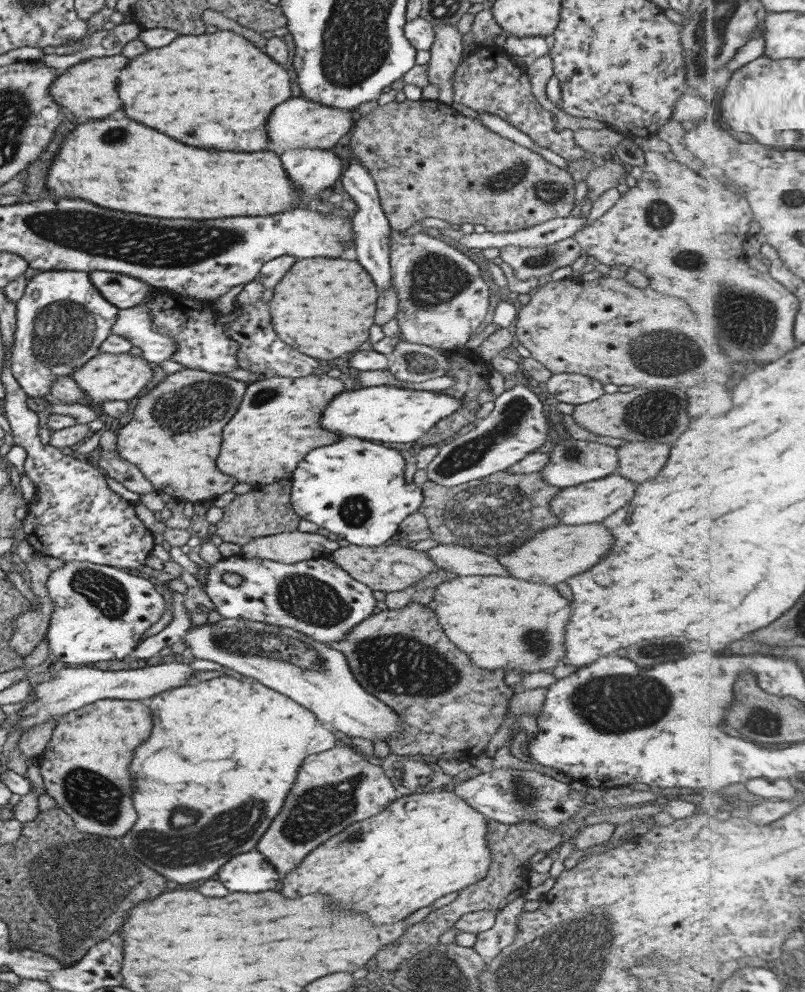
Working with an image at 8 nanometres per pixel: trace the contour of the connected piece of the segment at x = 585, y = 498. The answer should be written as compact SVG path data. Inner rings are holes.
M616 473L604 478L577 484L571 487L561 487L559 493L553 496L550 503L550 510L564 524L578 525L602 522L607 516L616 512L628 504L634 496L637 483L628 480Z

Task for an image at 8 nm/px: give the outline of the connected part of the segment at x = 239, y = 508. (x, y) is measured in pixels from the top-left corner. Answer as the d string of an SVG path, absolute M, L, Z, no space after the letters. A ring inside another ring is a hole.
M280 479L270 484L257 485L245 494L235 498L223 507L223 516L216 525L216 535L226 542L244 546L253 538L274 536L294 532L301 518L291 503L291 479Z

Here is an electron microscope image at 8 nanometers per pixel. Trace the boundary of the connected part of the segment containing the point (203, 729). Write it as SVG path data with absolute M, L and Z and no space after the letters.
M226 675L208 681L200 681L195 686L178 686L174 690L166 690L153 696L148 708L150 708L150 712L154 708L154 714L152 714L154 728L152 728L150 740L146 740L144 744L140 744L136 748L136 752L134 752L136 756L130 762L130 778L134 780L134 792L136 792L132 800L134 800L134 808L138 812L138 820L134 824L134 830L130 830L118 840L123 844L123 848L128 854L136 856L148 868L154 868L154 872L164 876L171 886L208 880L218 874L218 870L223 865L225 866L228 860L254 849L260 837L268 830L274 816L278 817L282 804L286 802L284 798L288 796L288 790L291 790L294 780L298 778L296 776L298 766L303 764L308 756L331 750L338 745L334 731L321 723L313 712L288 698L285 694L276 692L254 679L243 682L242 679L238 680Z

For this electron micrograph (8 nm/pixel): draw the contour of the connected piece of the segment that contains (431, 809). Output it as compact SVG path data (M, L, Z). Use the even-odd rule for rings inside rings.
M442 788L441 790L434 790L432 793L419 793L414 795L402 796L395 802L392 802L386 810L382 810L376 816L372 816L368 819L364 819L341 830L338 834L331 836L330 839L326 839L323 843L320 843L312 852L302 859L300 868L296 868L294 872L288 872L286 876L282 876L284 880L282 882L282 896L286 898L298 898L298 896L306 896L306 894L326 894L330 896L330 902L332 904L342 904L342 908L350 908L354 912L362 912L362 914L368 914L370 922L372 924L394 924L406 916L410 916L416 910L424 908L424 906L430 906L435 900L439 898L451 898L457 892L463 888L469 887L476 882L486 877L488 868L492 864L492 853L487 841L487 832L489 831L489 825L487 819L470 807L466 801L458 797L452 790Z

